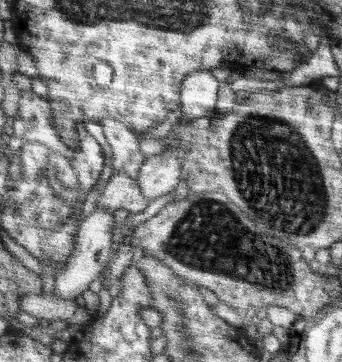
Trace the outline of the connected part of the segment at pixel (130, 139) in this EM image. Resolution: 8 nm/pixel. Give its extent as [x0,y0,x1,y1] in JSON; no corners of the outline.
[99,117,146,180]

